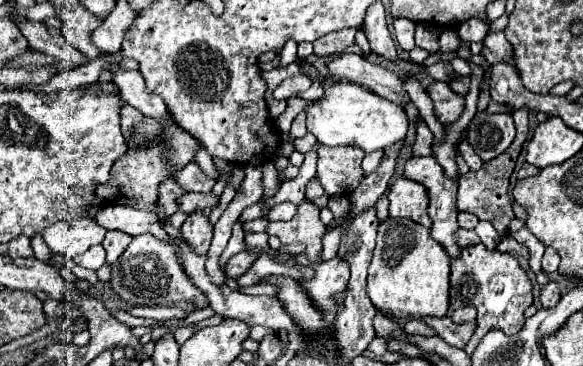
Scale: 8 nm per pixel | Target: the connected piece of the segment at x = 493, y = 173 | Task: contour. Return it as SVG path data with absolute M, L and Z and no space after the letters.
M521 108L521 110L515 110L513 112L513 120L515 120L515 128L517 128L517 136L513 140L513 144L501 154L497 156L495 160L491 162L485 162L481 170L477 172L467 172L459 178L459 192L457 192L457 210L461 212L471 212L475 214L479 220L487 220L495 226L495 230L503 236L509 232L509 222L515 218L513 210L511 210L511 198L509 198L509 178L511 178L511 172L515 168L515 162L517 162L517 156L521 152L521 146L523 142L527 140L527 116L529 116L529 110L527 108Z

